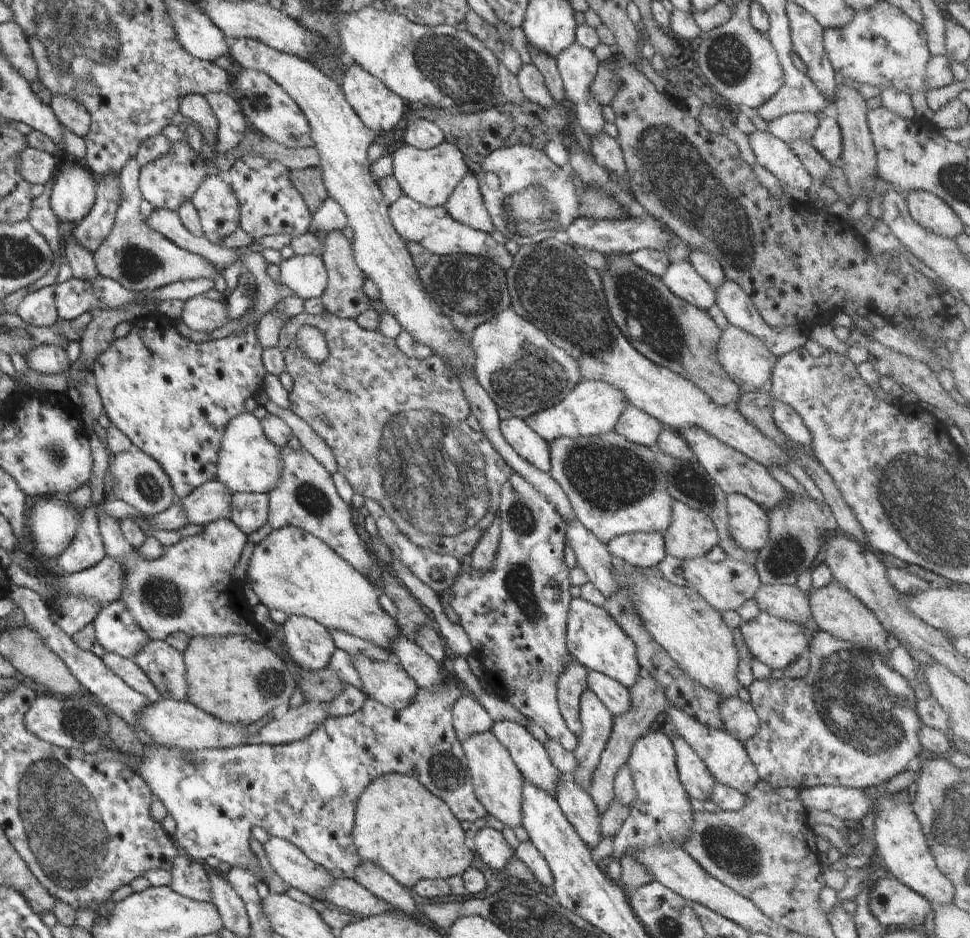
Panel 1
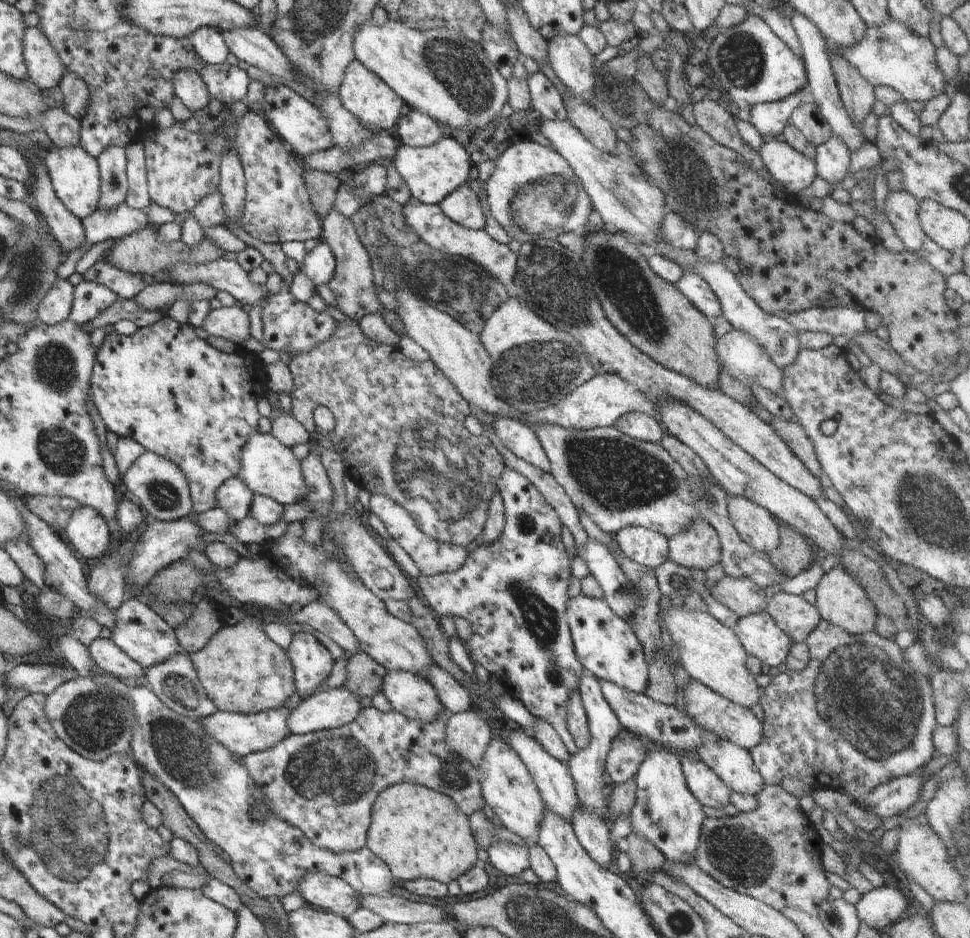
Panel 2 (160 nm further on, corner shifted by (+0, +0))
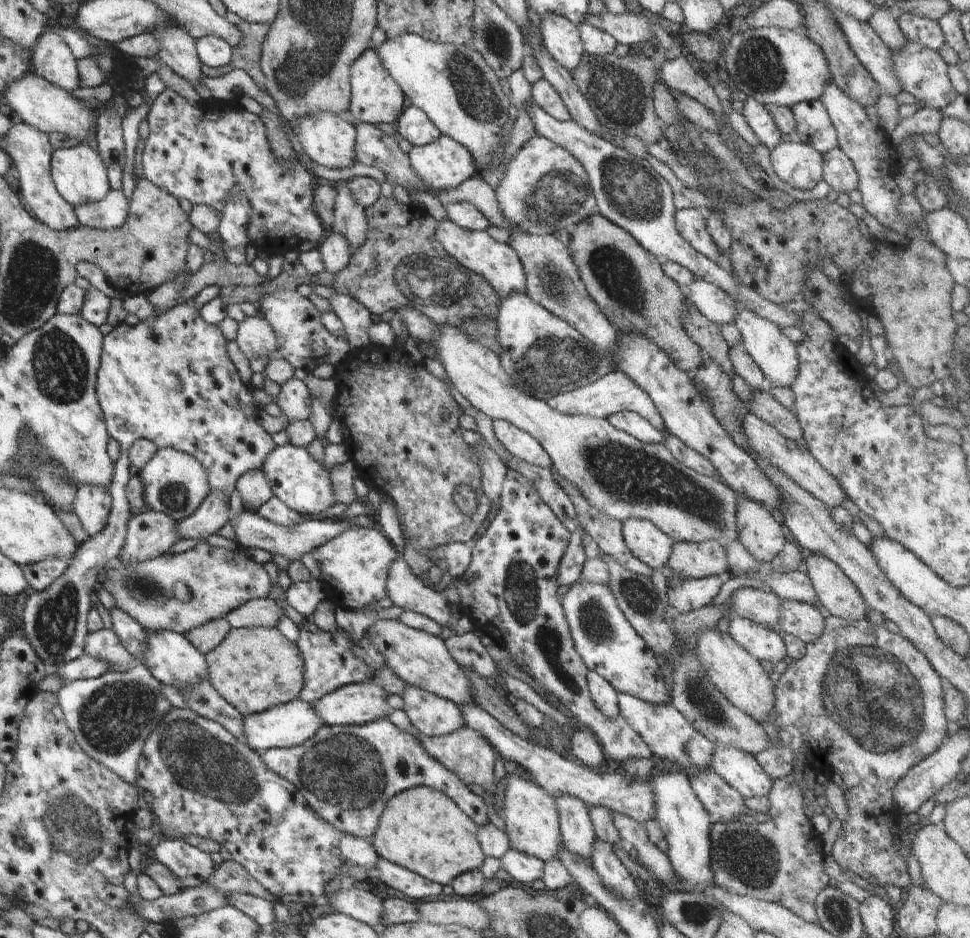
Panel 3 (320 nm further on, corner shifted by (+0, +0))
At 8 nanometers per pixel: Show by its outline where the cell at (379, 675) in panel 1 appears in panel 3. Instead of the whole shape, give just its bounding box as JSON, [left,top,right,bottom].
[400,685,465,737]

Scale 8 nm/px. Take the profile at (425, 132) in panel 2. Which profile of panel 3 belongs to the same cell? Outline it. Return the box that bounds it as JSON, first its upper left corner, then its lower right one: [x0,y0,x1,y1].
[398,105,441,147]

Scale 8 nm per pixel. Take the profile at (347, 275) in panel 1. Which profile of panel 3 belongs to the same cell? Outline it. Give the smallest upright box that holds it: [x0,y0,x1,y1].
[330,182,368,256]

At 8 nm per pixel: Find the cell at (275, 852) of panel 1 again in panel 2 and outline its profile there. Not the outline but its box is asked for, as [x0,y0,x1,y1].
[298,872,361,919]

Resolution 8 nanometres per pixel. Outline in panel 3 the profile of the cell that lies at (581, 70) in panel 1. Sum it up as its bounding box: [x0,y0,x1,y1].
[540,14,585,72]

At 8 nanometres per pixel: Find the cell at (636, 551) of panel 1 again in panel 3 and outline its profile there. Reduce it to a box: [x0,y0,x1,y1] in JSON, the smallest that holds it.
[621,518,674,570]

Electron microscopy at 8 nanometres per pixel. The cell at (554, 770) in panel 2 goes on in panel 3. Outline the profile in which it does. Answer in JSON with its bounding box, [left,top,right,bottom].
[552,796,596,862]

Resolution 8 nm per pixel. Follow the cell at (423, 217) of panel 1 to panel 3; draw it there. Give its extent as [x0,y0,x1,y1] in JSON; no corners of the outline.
[434,220,526,299]

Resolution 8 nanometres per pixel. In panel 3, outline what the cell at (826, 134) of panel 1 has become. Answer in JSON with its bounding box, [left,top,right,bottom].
[822,147,858,193]

